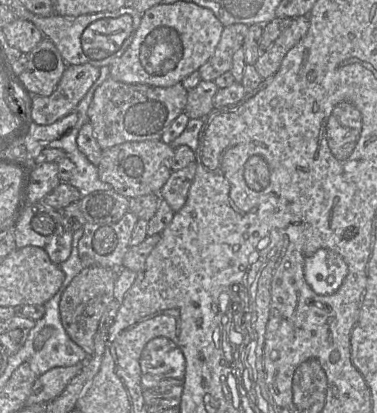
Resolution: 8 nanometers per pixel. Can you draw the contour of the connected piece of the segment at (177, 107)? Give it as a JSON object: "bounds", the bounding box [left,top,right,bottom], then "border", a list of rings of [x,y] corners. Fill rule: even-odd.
{"bounds":[88,76,187,150],"border":[[[109,76],[96,89],[88,108],[88,117],[100,148],[105,150],[126,142],[160,140],[164,131],[184,113],[187,92],[181,83],[157,87],[123,83]]]}

